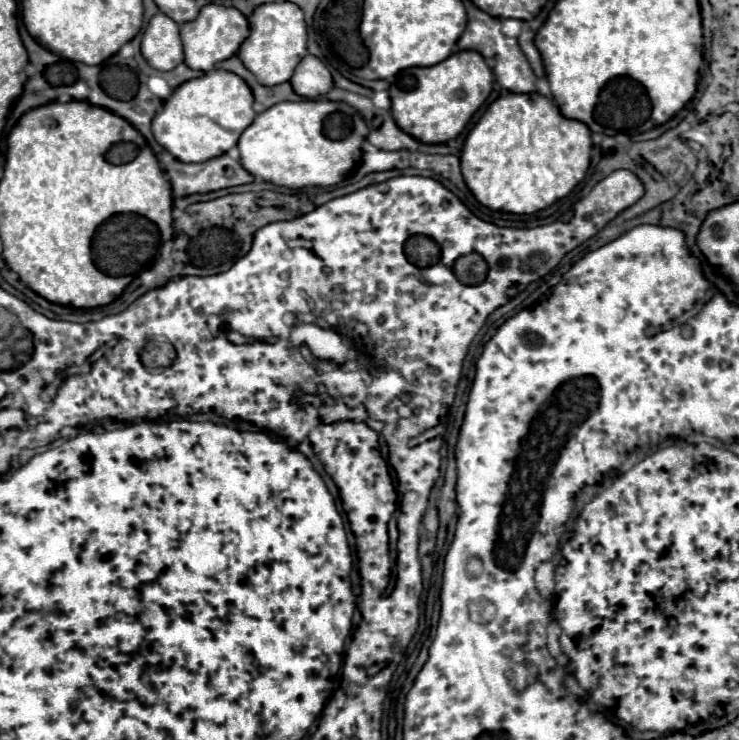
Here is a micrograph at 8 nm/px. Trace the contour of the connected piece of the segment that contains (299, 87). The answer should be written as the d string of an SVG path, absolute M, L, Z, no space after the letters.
M307 55L297 65L297 69L291 77L291 85L293 85L295 93L299 93L301 97L315 99L315 97L331 91L333 79L331 79L329 69L315 55Z

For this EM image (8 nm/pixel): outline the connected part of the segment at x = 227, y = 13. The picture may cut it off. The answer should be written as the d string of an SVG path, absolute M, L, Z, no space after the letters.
M209 3L199 11L199 17L195 21L181 25L185 65L199 71L211 71L219 61L233 57L247 37L249 37L249 23L241 11L237 11L235 7Z

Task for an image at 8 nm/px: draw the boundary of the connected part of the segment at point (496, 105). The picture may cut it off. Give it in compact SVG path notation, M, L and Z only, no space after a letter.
M509 93L493 101L479 123L467 135L461 153L461 173L469 191L487 209L507 213L537 213L553 205L557 199L569 195L569 191L585 177L589 161L591 131L587 129L587 125L583 125L581 121L565 119L553 101L539 93Z

